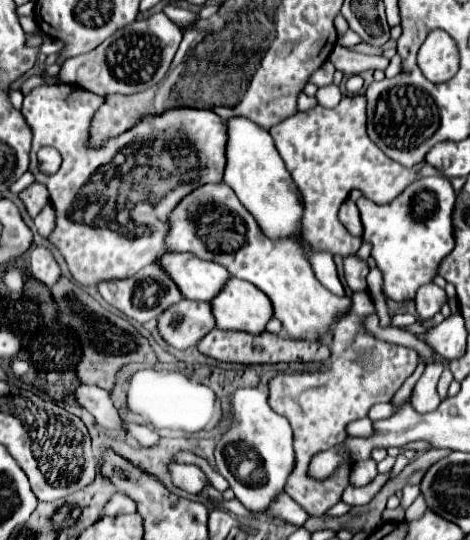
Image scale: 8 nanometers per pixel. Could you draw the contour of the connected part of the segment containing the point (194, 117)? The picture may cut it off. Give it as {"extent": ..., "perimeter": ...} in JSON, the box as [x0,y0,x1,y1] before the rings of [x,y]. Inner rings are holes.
{"extent":[21,83,227,286],"perimeter":[[[57,83],[33,89],[25,97],[21,109],[33,129],[29,171],[49,189],[51,205],[57,209],[57,227],[49,235],[49,241],[63,253],[72,277],[82,286],[97,286],[101,280],[130,277],[169,253],[165,235],[173,209],[197,187],[205,183],[221,183],[227,163],[227,119],[221,119],[211,109],[195,107],[171,107],[157,115],[149,113],[129,131],[119,137],[109,137],[99,147],[93,147],[89,129],[103,103],[105,99],[95,93],[87,93],[75,85]],[[41,147],[53,147],[61,153],[63,163],[55,175],[45,175],[39,171],[37,151]]]}

